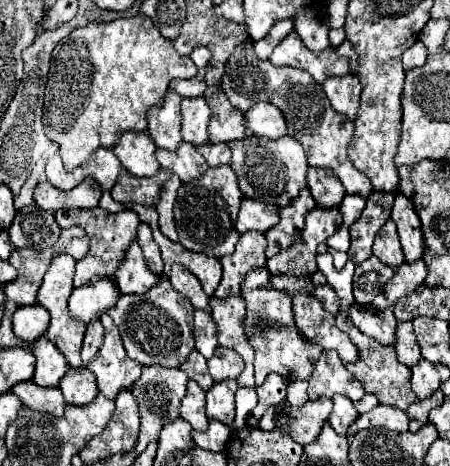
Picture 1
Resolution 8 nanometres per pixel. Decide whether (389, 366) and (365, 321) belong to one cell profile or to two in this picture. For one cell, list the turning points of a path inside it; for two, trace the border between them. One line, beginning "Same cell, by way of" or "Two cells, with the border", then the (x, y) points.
Two cells, with the border (348, 312), (352, 324), (355, 324), (355, 327), (361, 333), (372, 337), (381, 345), (395, 346)

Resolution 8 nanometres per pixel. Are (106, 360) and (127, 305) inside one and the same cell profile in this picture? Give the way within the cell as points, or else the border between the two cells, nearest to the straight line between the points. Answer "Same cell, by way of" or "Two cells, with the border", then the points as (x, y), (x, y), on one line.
Two cells, with the border (108, 314), (119, 328), (127, 355), (144, 366)

